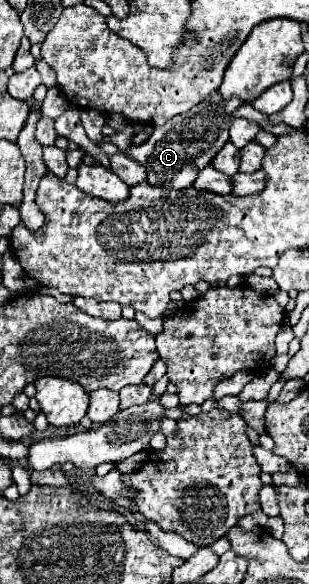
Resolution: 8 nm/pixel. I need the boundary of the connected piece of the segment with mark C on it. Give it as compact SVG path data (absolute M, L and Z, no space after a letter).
M218 91L212 93L206 101L192 107L188 113L166 121L162 127L154 127L152 137L138 147L128 149L130 157L142 163L148 171L148 183L152 187L164 189L188 189L190 183L196 179L196 173L210 165L212 157L228 143L230 125L234 119L234 111L246 105L240 97L224 99Z

